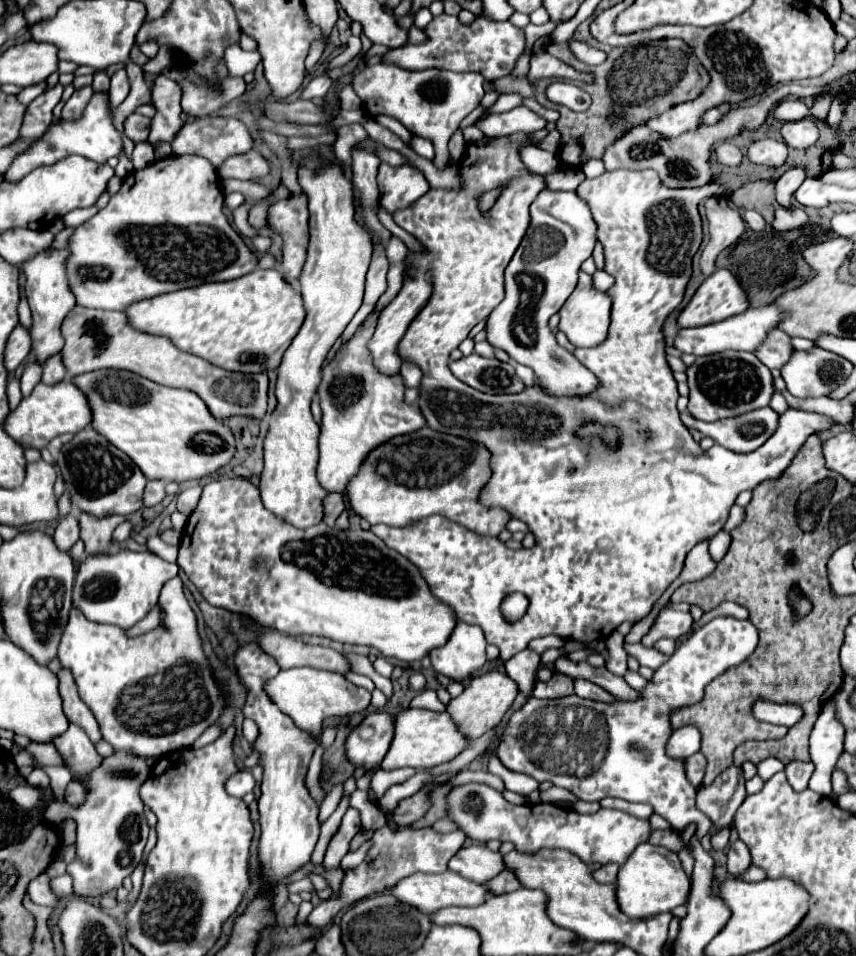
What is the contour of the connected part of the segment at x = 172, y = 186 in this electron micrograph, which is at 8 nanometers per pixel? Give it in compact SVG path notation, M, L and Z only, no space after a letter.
M165 156L161 160L155 160L155 164L149 164L143 170L133 170L125 180L121 190L109 200L109 204L99 210L91 220L87 220L85 224L81 224L75 234L71 236L69 242L69 250L71 250L71 258L67 260L67 276L71 278L71 288L75 290L77 296L77 304L83 306L91 306L91 308L101 308L101 310L127 310L127 306L145 300L145 298L153 298L165 292L173 292L173 290L181 290L181 288L191 288L191 286L199 286L205 282L223 282L223 280L235 280L239 276L245 276L249 272L253 272L257 268L257 254L245 244L245 240L231 228L227 216L223 214L223 194L219 190L219 176L217 170L213 168L213 164L207 158L201 156Z

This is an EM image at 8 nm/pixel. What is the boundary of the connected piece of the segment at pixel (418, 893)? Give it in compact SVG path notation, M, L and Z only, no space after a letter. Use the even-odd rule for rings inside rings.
M445 870L441 874L411 874L397 882L393 894L401 902L411 902L411 906L419 906L419 910L423 910L425 914L435 914L437 910L447 906L479 906L487 900L489 888L485 884L477 884L469 878L463 878L453 870Z

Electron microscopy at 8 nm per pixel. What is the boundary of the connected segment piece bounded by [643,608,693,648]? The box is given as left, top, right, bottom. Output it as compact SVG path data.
M663 608L651 626L649 634L643 638L643 642L651 648L659 638L673 638L677 640L681 634L687 634L693 624L693 618L689 612L675 612L669 608Z

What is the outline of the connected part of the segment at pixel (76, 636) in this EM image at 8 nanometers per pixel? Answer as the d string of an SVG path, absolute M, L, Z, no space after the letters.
M176 576L161 589L159 606L165 613L163 624L155 630L129 638L119 626L95 624L79 610L71 608L67 630L59 648L59 660L71 668L75 682L79 682L79 696L95 714L103 738L115 750L133 750L139 756L163 756L173 750L189 748L211 724L215 724L227 706L227 690L213 676L211 664L203 652L201 636L197 632L197 618L183 594L181 578Z

